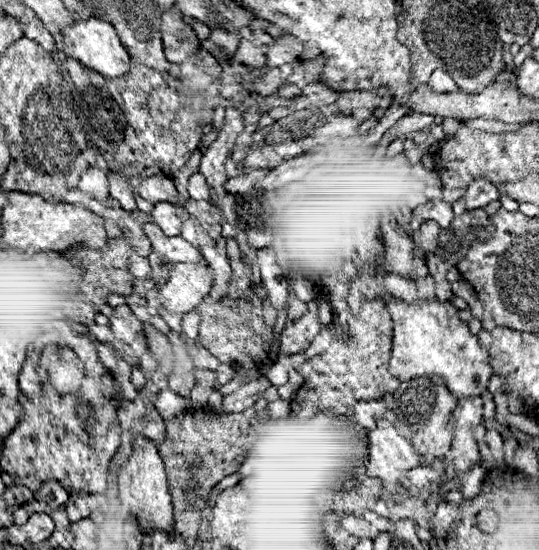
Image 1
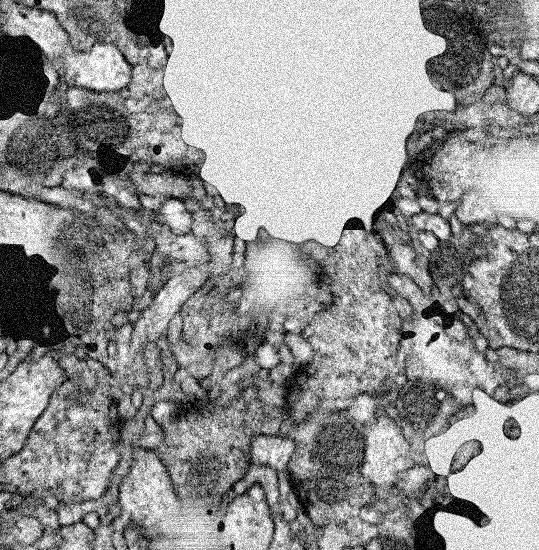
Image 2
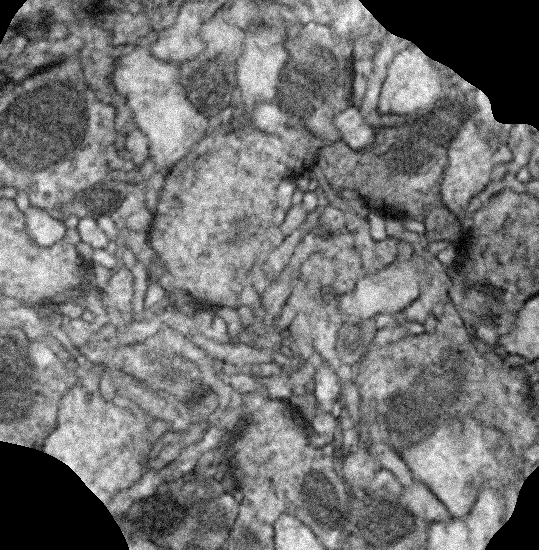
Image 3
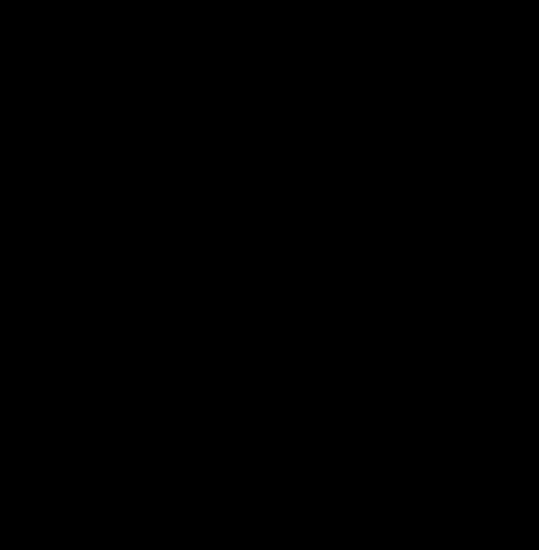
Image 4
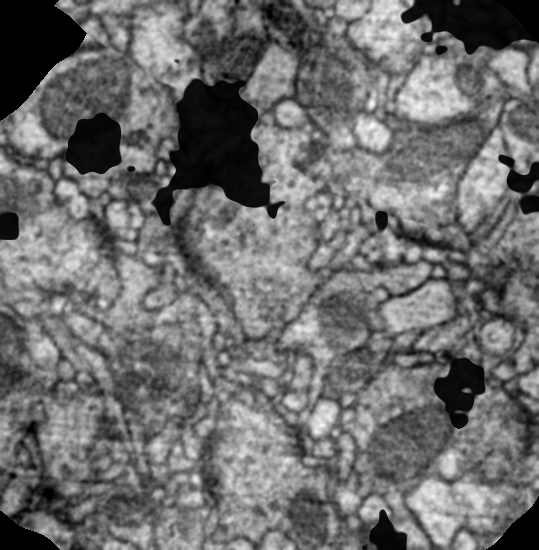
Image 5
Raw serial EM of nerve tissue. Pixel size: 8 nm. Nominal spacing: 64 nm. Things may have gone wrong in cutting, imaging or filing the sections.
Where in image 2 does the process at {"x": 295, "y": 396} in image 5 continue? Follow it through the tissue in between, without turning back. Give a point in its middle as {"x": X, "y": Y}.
{"x": 202, "y": 227}

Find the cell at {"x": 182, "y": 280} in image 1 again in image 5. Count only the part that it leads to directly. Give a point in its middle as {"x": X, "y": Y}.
{"x": 433, "y": 302}

